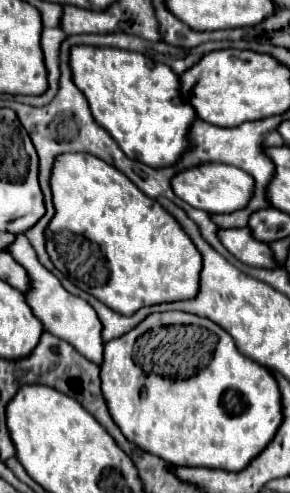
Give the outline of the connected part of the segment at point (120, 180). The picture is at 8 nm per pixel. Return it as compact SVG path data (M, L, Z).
M60 154L50 174L50 190L54 202L54 218L44 230L46 252L52 264L76 286L100 298L120 314L134 314L142 306L190 300L198 294L202 256L180 228L176 218L168 214L156 200L144 196L114 166L94 158L92 154Z

